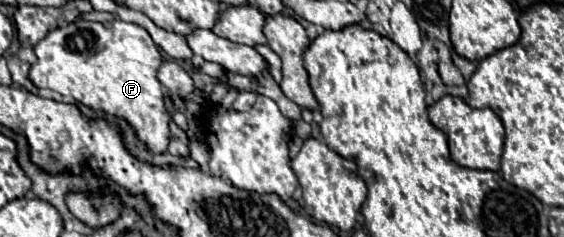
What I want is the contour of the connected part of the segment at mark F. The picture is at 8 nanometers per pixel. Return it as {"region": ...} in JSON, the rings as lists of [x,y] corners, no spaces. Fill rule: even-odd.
{"region":[[[76,21],[66,27],[58,27],[50,31],[36,47],[34,53],[38,61],[30,69],[30,81],[36,87],[48,87],[52,91],[58,91],[62,95],[70,95],[82,105],[94,109],[94,111],[104,111],[106,115],[120,117],[128,121],[138,137],[154,151],[154,153],[164,153],[168,149],[170,141],[170,115],[164,107],[164,91],[162,83],[156,77],[158,67],[162,65],[162,57],[150,35],[146,35],[146,29],[134,23],[126,21],[112,21],[112,23],[94,23],[94,21]]]}

